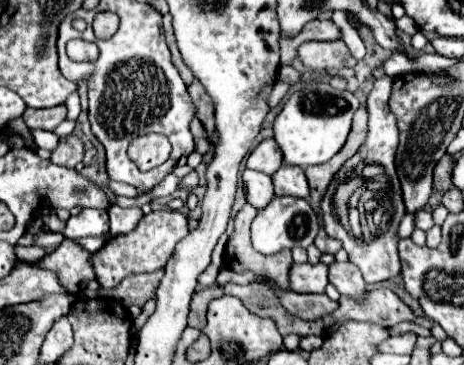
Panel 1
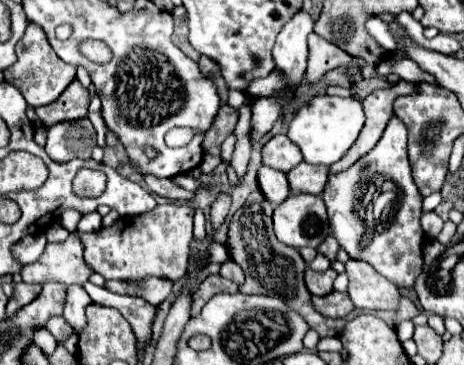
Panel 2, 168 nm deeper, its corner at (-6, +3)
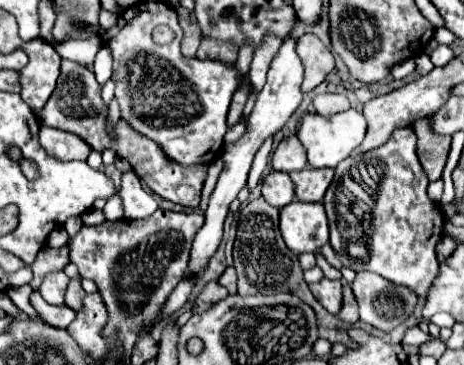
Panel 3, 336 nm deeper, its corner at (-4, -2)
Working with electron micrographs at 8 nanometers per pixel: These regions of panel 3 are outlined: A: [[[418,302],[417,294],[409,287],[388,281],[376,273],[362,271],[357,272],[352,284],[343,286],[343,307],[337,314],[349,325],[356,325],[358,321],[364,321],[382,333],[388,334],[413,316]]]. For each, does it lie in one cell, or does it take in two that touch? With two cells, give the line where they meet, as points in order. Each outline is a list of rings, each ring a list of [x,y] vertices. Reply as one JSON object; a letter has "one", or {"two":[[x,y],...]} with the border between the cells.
{"A":{"two":[[351,284],[357,302],[360,320]]}}

